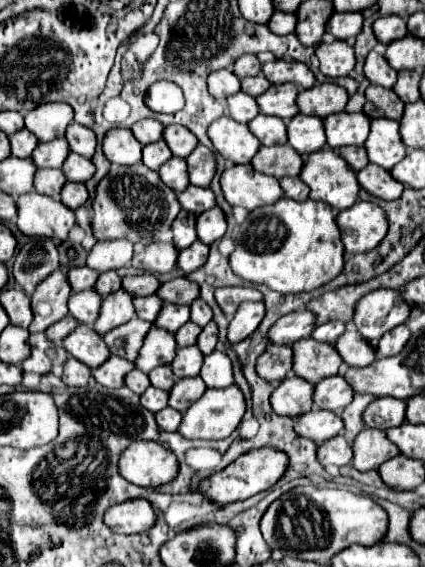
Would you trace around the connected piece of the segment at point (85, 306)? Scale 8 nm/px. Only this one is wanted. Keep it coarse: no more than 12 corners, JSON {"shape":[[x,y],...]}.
{"shape":[[97,290],[71,294],[69,314],[93,326],[103,298]]}

